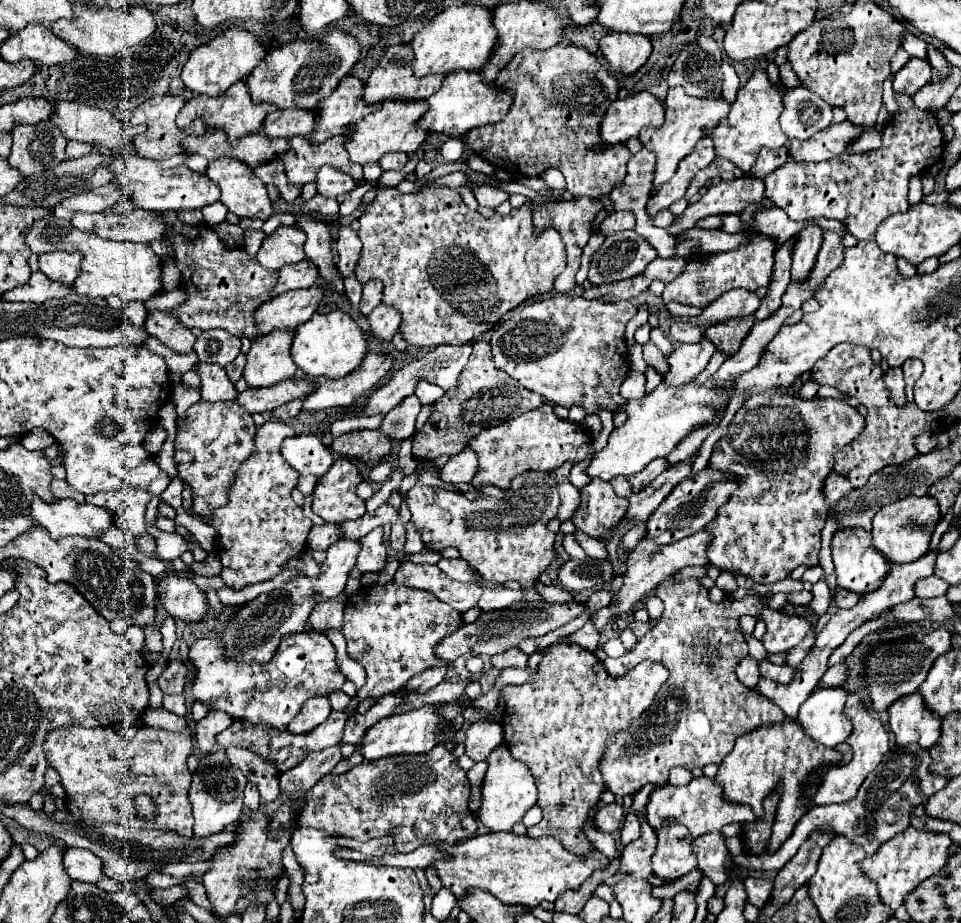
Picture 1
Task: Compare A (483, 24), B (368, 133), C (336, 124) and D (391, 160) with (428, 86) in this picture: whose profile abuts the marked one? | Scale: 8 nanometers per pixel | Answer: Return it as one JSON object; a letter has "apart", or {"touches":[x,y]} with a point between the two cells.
{"A":{"touches":[412,69]},"B":{"touches":[402,100]},"C":{"touches":[364,100]},"D":"apart"}

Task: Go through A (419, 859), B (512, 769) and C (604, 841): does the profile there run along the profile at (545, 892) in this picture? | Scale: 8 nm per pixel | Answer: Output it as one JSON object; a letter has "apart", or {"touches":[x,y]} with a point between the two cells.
{"A":{"touches":[438,857]},"B":{"touches":[499,831]},"C":{"touches":[601,852]}}

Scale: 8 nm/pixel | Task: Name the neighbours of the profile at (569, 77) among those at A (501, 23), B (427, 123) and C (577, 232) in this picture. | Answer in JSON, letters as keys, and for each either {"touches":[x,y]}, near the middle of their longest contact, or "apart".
{"A":{"touches":[524,51]},"B":{"touches":[502,117]},"C":{"touches":[584,196]}}

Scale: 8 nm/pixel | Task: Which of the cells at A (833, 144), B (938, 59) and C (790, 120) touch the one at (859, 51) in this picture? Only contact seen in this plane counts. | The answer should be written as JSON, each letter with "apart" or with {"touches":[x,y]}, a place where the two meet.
{"A":{"touches":[856,123]},"B":"apart","C":{"touches":[817,94]}}

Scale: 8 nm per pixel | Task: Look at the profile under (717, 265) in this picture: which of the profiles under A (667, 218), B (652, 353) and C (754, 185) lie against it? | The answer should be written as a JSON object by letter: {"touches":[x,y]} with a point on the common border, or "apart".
{"A":"apart","B":"apart","C":{"touches":[748,204]}}

